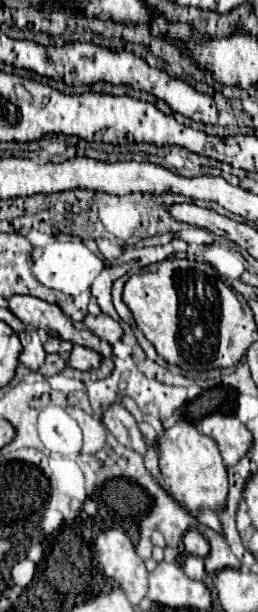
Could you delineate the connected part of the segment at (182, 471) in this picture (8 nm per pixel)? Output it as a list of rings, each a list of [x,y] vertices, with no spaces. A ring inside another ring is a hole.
[[[179,420],[173,428],[165,430],[159,438],[159,468],[163,474],[163,486],[171,488],[175,500],[183,502],[191,512],[201,508],[213,508],[217,514],[227,502],[227,470],[219,456],[215,440],[195,430],[193,424]]]

